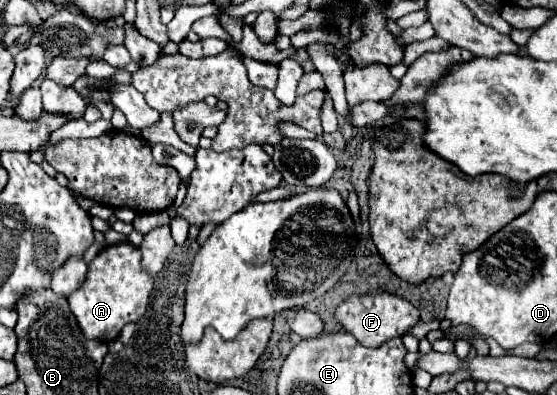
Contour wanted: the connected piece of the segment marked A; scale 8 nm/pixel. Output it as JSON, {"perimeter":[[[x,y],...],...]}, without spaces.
{"perimeter":[[[129,241],[105,247],[91,263],[85,283],[69,295],[69,307],[87,339],[101,339],[111,343],[119,337],[127,323],[137,323],[147,305],[153,289],[153,275],[141,267],[141,251]]]}

